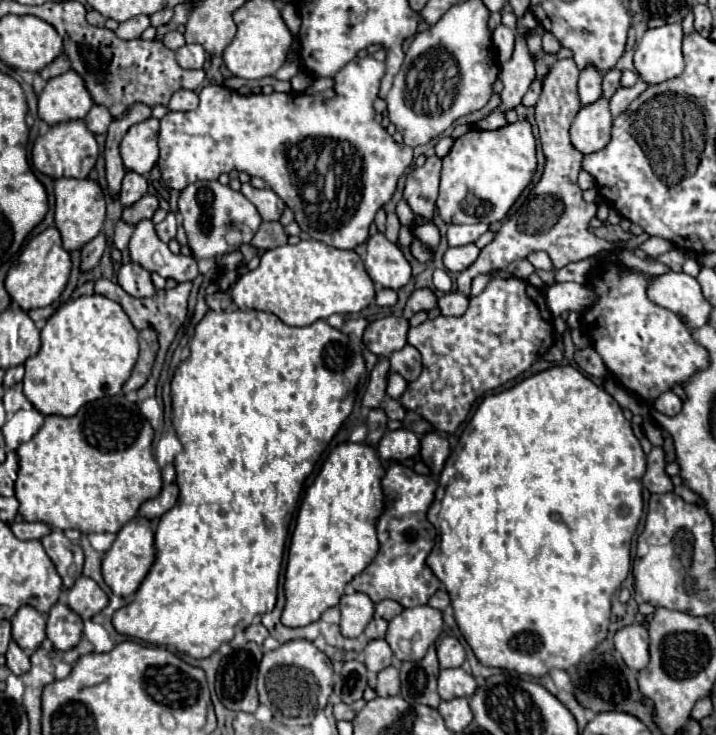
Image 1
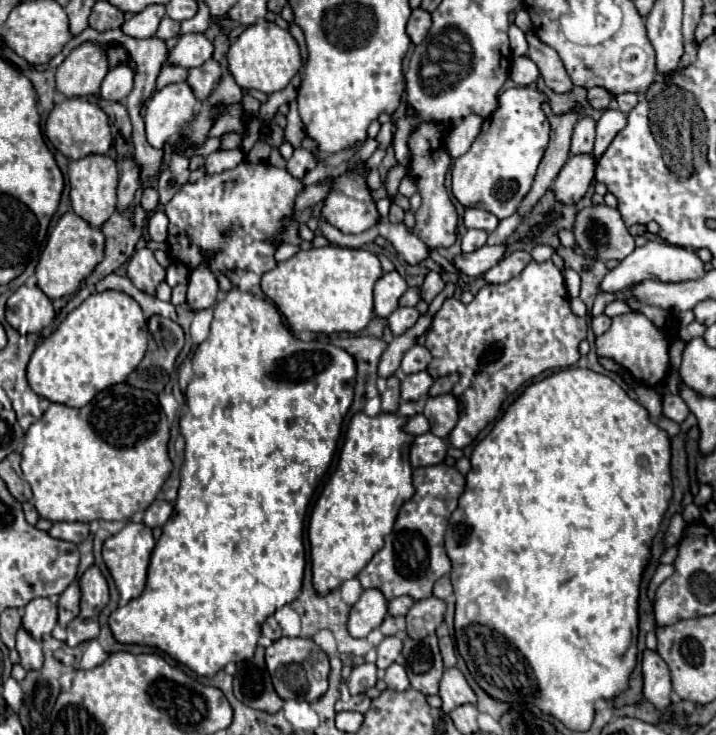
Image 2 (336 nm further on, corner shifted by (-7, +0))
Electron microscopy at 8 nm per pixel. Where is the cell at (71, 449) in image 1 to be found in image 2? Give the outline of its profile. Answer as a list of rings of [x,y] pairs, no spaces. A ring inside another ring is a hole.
[[[117,383],[117,385],[111,385],[109,389],[97,393],[93,397],[93,401],[81,409],[75,409],[75,407],[67,407],[67,405],[61,405],[61,403],[51,403],[51,407],[43,413],[41,419],[37,419],[29,431],[25,433],[25,447],[21,451],[21,469],[23,469],[23,475],[25,475],[25,481],[31,483],[31,489],[33,489],[33,505],[35,509],[39,511],[39,515],[43,519],[49,519],[53,523],[57,521],[83,521],[83,523],[89,523],[89,521],[95,521],[95,519],[105,519],[105,521],[123,521],[123,519],[131,519],[137,511],[145,511],[157,497],[157,493],[161,491],[165,479],[169,477],[173,465],[169,461],[169,455],[167,455],[167,441],[169,441],[169,421],[157,401],[157,395],[153,391],[145,391],[145,389],[137,389],[129,383]]]

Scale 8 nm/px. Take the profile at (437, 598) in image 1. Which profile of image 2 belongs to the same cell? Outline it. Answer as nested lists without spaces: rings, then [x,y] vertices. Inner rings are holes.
[[[447,575],[435,581],[435,589],[433,589],[433,595],[435,595],[435,597],[445,599],[445,597],[449,597],[451,593],[453,593],[453,587],[451,587],[451,581],[449,581]]]

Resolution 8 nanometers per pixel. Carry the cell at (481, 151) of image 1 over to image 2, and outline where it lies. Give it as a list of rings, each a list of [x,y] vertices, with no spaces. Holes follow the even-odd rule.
[[[515,87],[515,89],[507,89],[499,95],[499,105],[497,109],[483,121],[481,133],[477,135],[477,139],[473,141],[471,149],[457,157],[453,161],[453,195],[465,205],[465,207],[479,207],[479,209],[487,209],[493,215],[497,215],[499,219],[509,217],[515,213],[515,209],[519,207],[521,199],[527,195],[527,191],[531,189],[535,171],[539,167],[539,161],[543,159],[545,147],[549,143],[549,121],[541,109],[541,103],[545,101],[545,95],[539,93],[537,89],[531,87]]]

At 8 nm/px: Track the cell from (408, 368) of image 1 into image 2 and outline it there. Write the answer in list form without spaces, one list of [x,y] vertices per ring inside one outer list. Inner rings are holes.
[[[417,343],[417,345],[413,345],[413,347],[405,353],[405,357],[403,357],[403,361],[401,361],[401,371],[403,371],[405,375],[425,371],[427,365],[429,365],[429,361],[431,361],[431,353],[427,351],[427,347],[423,347],[423,345]]]

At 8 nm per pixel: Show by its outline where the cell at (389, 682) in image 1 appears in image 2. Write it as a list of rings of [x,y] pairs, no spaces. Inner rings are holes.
[[[393,663],[385,671],[385,683],[387,683],[387,689],[393,689],[393,691],[405,691],[405,689],[409,689],[407,673],[405,673],[405,669],[399,663]]]

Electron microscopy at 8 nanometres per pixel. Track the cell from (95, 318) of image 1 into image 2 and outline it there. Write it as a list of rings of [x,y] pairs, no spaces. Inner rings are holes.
[[[113,289],[93,293],[35,347],[27,363],[27,381],[37,395],[53,403],[85,407],[99,391],[123,383],[133,373],[147,351],[147,339],[147,319],[133,297]]]

